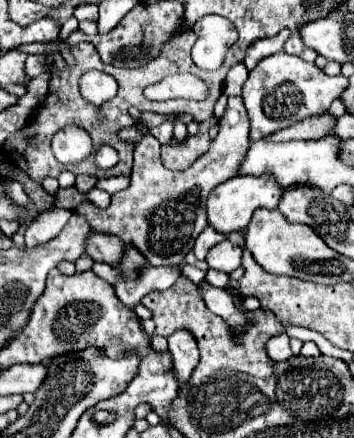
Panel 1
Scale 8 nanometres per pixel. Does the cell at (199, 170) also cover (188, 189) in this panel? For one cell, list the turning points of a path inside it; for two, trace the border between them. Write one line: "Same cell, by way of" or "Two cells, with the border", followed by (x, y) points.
Same cell, by way of (189, 177)

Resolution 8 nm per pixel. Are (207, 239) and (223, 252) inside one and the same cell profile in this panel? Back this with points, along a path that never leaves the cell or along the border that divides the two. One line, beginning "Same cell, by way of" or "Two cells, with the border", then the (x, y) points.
Two cells, with the border (205, 260), (208, 251), (212, 249), (214, 245), (217, 245), (218, 243), (224, 241), (224, 239), (227, 239)

